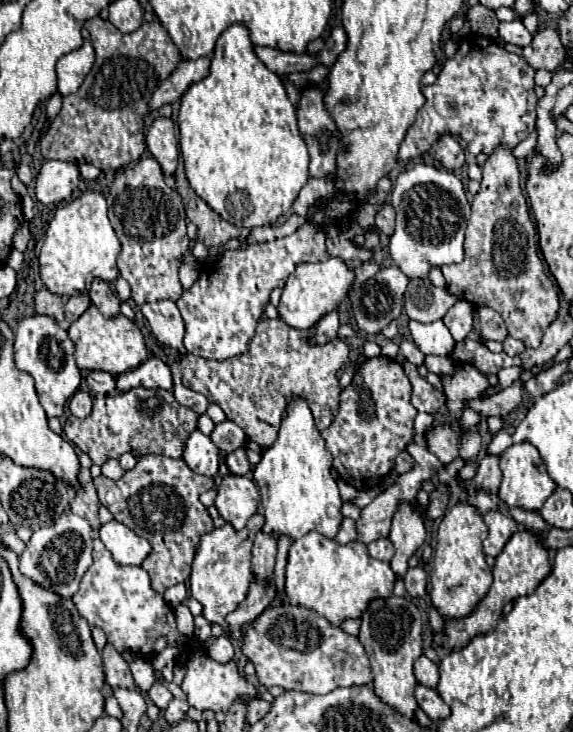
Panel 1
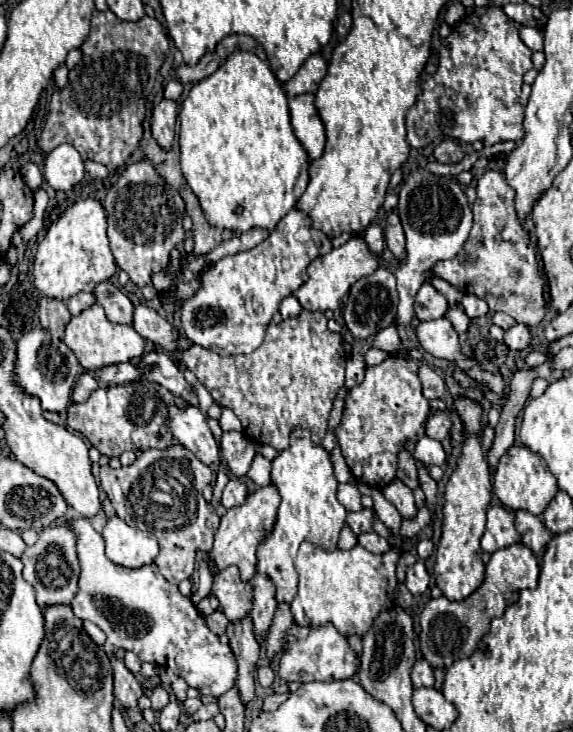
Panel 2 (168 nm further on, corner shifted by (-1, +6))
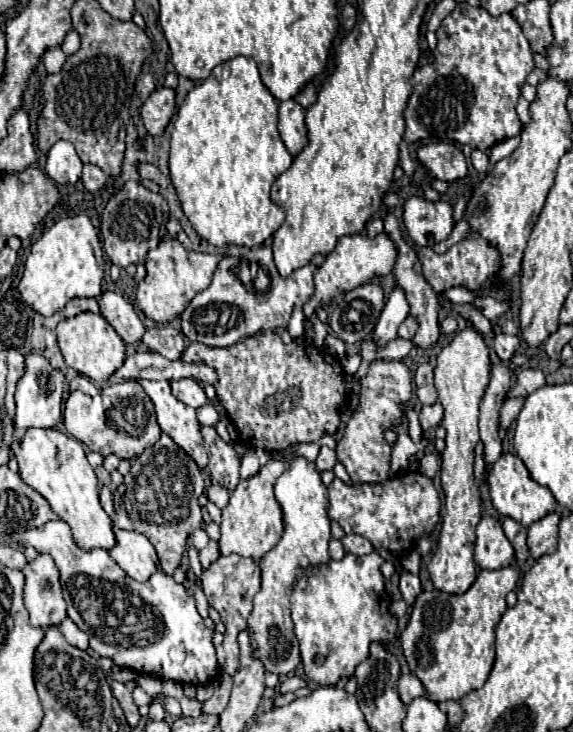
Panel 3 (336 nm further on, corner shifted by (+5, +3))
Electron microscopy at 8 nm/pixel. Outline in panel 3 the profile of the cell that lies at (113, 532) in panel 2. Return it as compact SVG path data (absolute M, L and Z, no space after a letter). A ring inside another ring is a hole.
M114 528L116 546L110 548L112 560L134 580L146 582L158 570L158 556L150 540L138 532Z

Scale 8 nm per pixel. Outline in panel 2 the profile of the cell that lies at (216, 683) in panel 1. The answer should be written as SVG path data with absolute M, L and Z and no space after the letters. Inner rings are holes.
M84 517L68 519L68 529L76 533L76 553L80 561L80 579L78 579L78 593L72 599L70 607L72 613L80 619L88 619L94 625L98 625L106 633L106 643L102 649L108 655L114 655L118 649L136 653L142 661L158 663L160 667L172 669L178 677L182 677L190 687L198 689L200 695L212 695L220 697L226 693L234 681L236 681L236 659L228 645L222 645L218 641L218 635L212 633L204 621L204 617L198 613L196 605L184 597L178 591L178 585L168 583L156 565L144 565L140 569L126 569L122 565L112 563L104 553L104 537L92 527L92 523Z

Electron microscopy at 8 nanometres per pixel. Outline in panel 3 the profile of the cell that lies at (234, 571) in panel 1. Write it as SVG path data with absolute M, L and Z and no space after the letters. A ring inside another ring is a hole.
M270 460L256 476L248 480L240 480L238 488L232 492L228 506L222 510L222 524L220 524L220 554L230 556L238 554L244 558L260 560L274 544L278 544L282 536L282 510L274 500L274 480L288 468L282 460Z

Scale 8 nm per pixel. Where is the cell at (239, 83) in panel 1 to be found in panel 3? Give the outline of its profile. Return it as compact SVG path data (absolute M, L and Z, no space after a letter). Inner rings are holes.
M236 56L212 70L194 90L188 92L178 108L172 140L170 140L170 176L182 210L196 228L196 232L214 246L246 246L254 248L272 238L284 222L284 208L272 202L270 188L274 180L284 174L294 158L286 150L278 134L278 100L262 84L258 66L252 58Z

